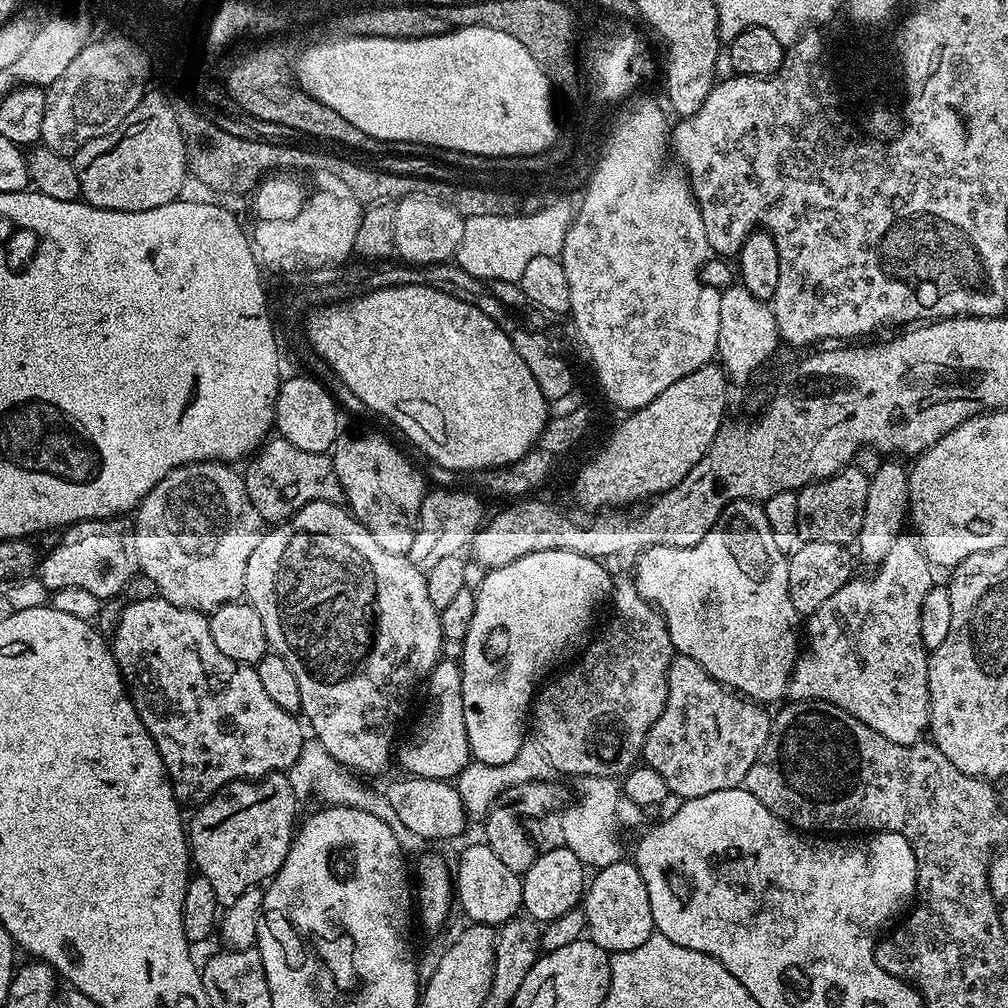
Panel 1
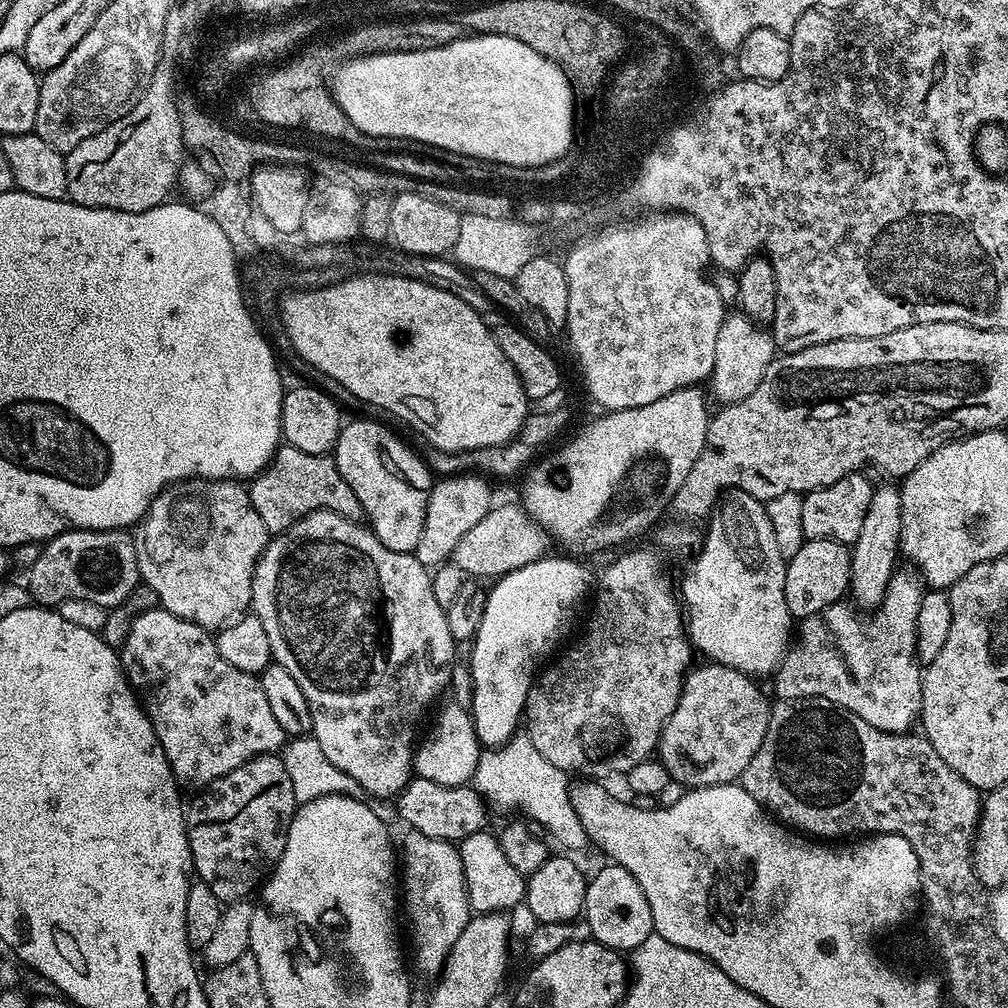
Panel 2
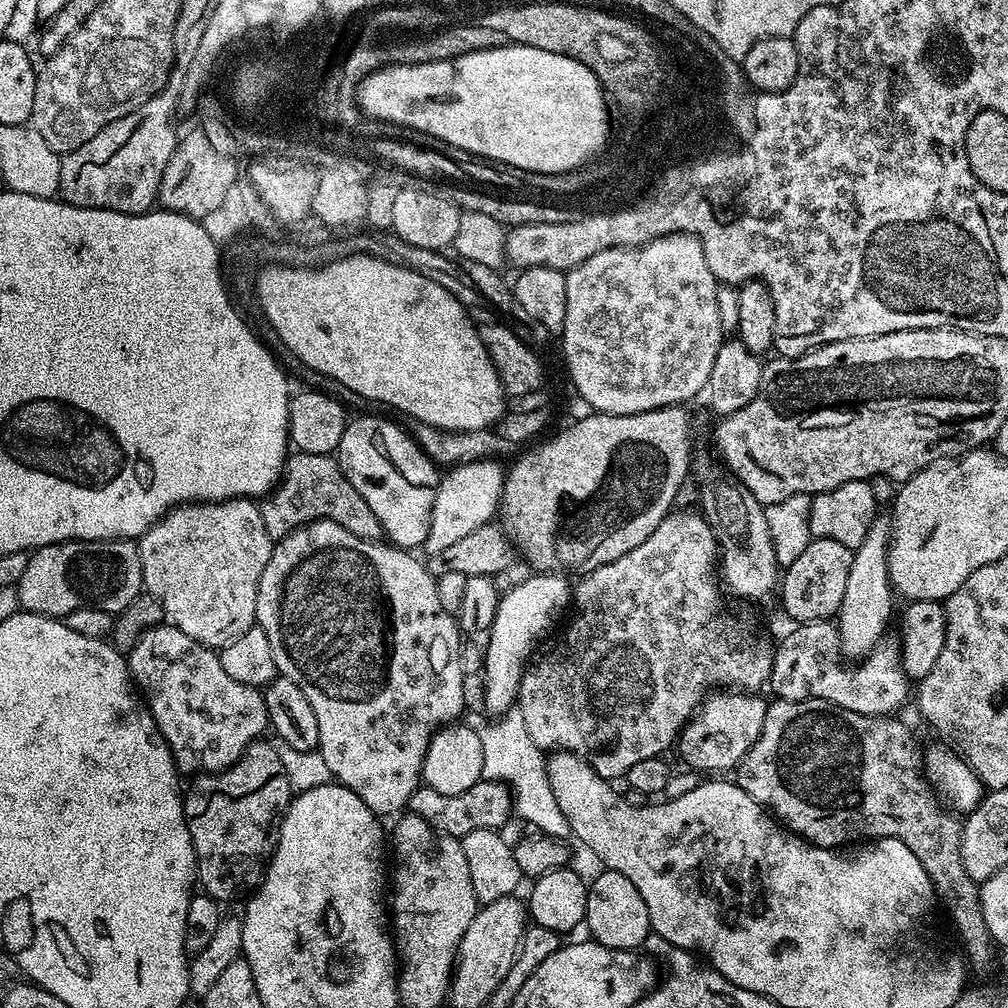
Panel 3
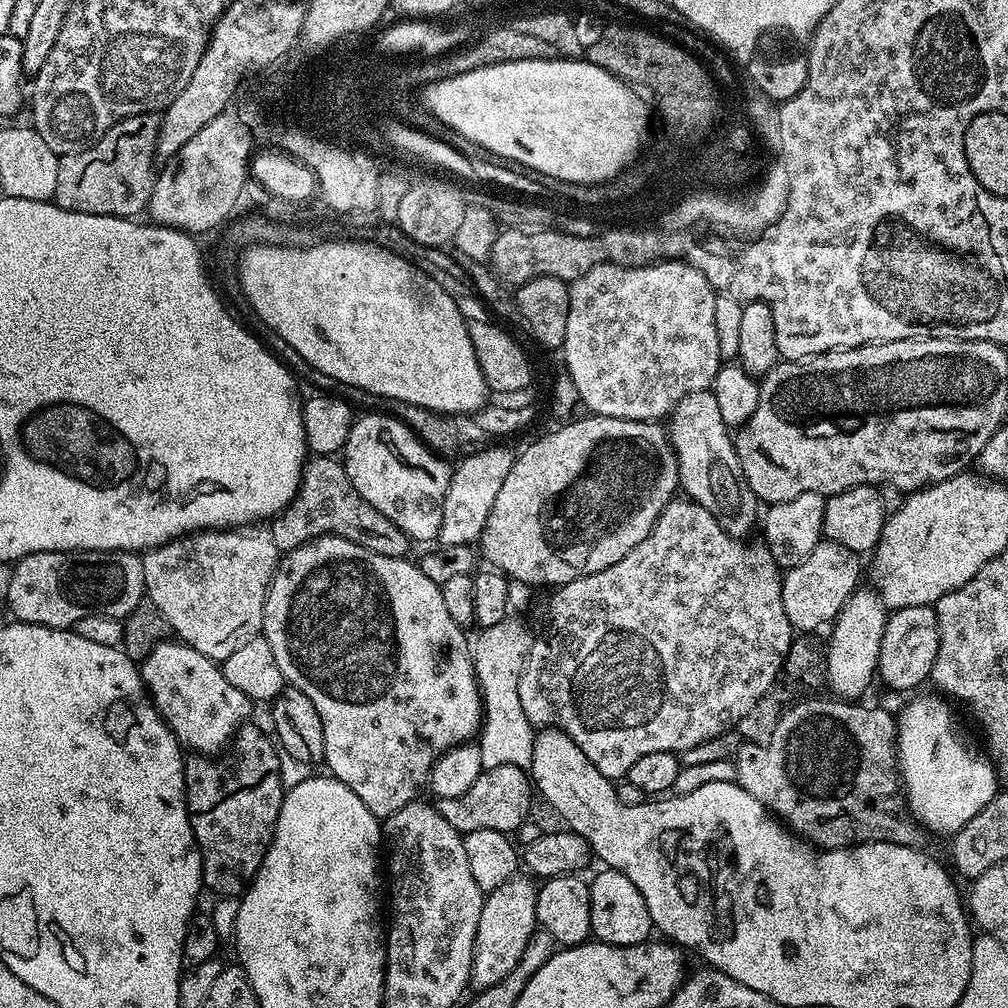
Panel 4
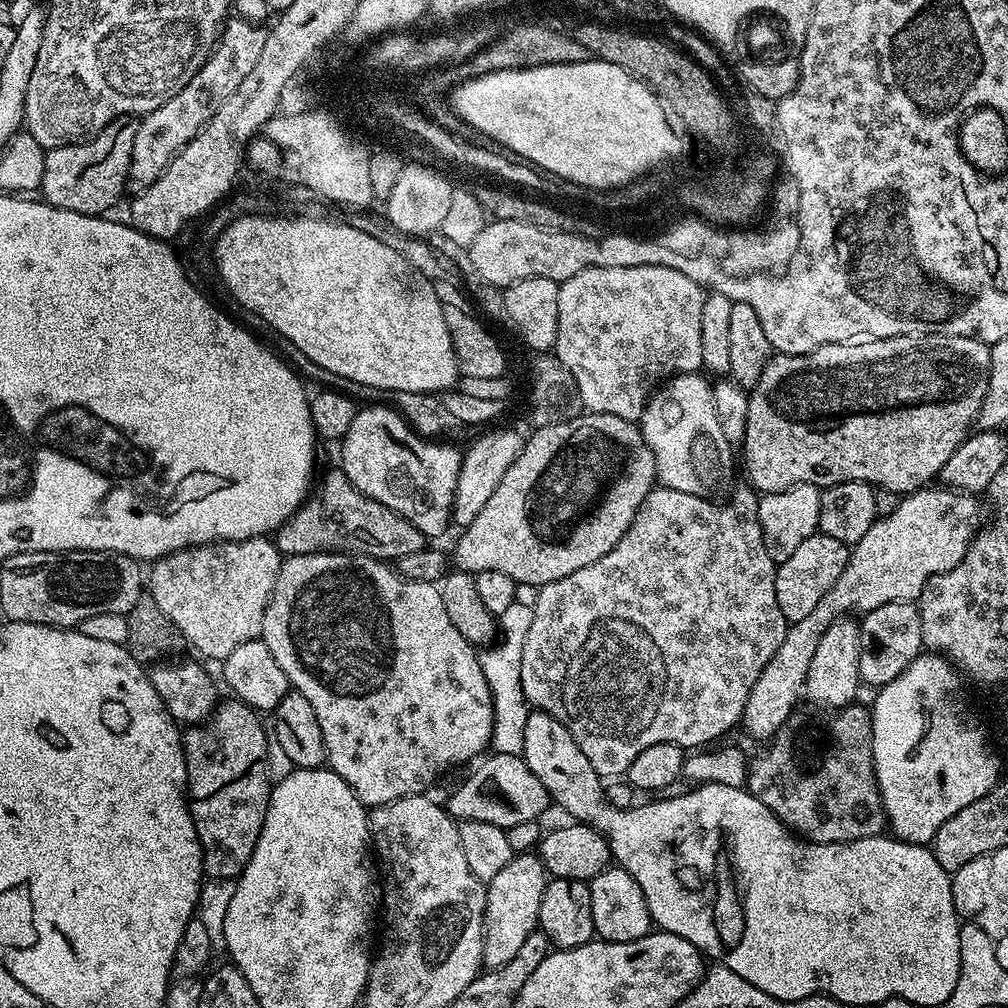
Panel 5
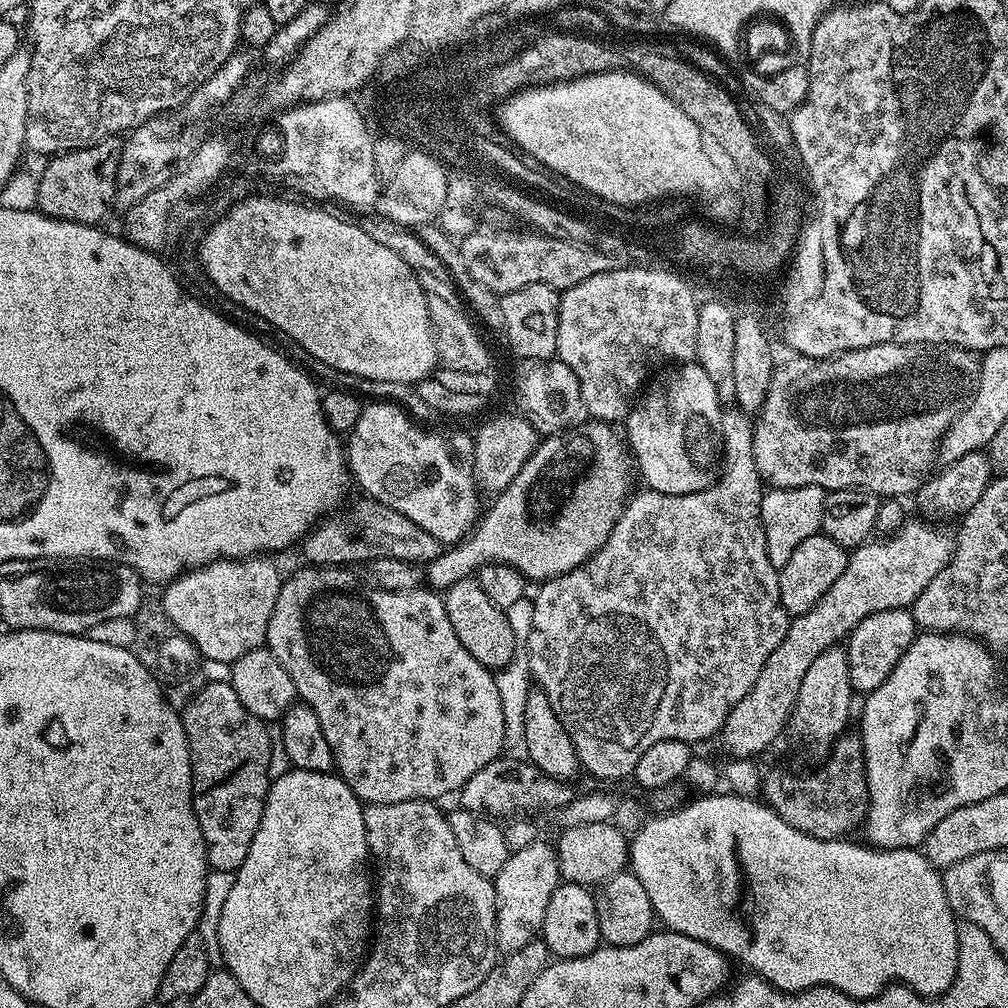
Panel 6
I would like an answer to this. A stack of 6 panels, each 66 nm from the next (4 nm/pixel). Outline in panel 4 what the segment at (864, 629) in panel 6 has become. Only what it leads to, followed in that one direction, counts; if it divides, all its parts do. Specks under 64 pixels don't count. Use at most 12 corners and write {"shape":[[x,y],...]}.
{"shape":[[933,607],[887,613],[876,671],[906,692],[927,681],[938,642]]}

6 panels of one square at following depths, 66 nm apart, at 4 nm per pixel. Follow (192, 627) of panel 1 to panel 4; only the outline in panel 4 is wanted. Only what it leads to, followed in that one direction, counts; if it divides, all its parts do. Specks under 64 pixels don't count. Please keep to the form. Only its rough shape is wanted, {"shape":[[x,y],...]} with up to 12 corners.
{"shape":[[179,639],[138,667],[189,753],[223,753],[254,702]]}

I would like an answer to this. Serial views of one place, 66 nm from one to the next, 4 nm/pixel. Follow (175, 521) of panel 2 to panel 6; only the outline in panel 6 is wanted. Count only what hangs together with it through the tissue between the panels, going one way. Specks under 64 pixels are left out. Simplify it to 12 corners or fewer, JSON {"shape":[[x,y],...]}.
{"shape":[[263,555],[163,585],[170,622],[205,661],[267,641],[282,575]]}

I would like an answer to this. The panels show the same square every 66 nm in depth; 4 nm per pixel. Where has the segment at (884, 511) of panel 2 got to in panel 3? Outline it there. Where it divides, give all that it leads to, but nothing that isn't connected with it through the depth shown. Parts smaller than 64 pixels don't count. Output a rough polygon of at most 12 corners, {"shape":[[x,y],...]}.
{"shape":[[891,519],[852,553],[840,650],[867,657],[887,633]]}

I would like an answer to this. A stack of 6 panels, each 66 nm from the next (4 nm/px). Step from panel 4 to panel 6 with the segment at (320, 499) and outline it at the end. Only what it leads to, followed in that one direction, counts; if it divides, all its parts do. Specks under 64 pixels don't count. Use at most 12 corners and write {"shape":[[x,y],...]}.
{"shape":[[371,498],[323,517],[309,565],[385,556],[424,566],[440,540]]}

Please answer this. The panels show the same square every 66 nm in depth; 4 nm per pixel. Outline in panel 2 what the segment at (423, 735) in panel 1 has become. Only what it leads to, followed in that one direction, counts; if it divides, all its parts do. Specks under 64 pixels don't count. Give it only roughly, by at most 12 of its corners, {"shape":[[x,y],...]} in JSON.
{"shape":[[448,704],[414,752],[416,776],[467,785],[480,761],[472,713]]}

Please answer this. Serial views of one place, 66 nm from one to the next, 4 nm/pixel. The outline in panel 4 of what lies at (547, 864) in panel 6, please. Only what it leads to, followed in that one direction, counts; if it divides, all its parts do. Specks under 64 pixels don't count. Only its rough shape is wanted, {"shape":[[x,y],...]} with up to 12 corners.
{"shape":[[513,878],[484,897],[473,989],[502,982],[537,931],[537,885]]}

